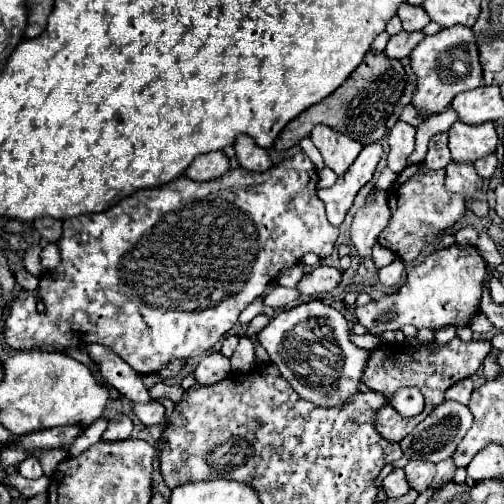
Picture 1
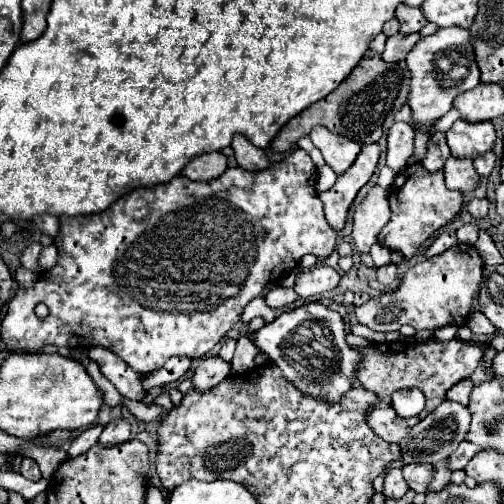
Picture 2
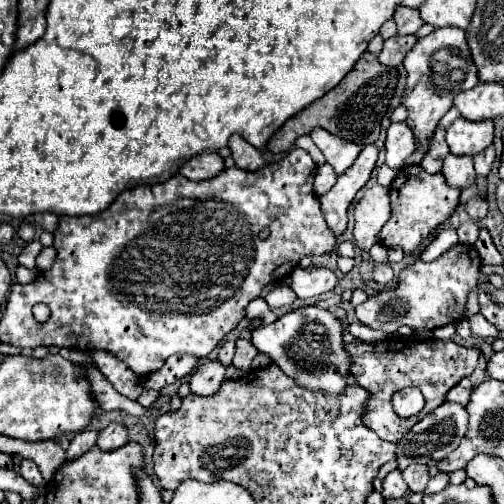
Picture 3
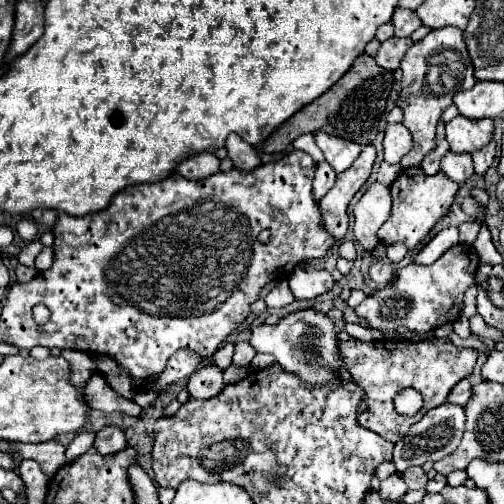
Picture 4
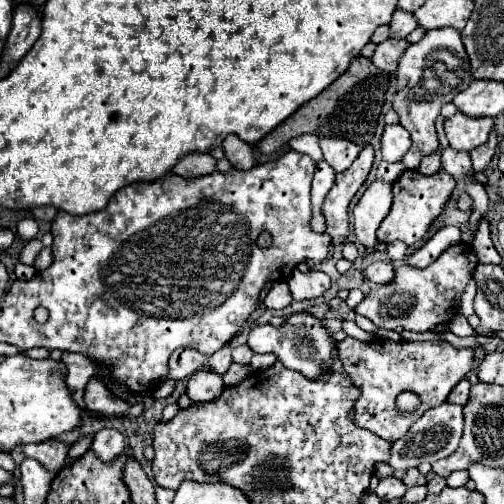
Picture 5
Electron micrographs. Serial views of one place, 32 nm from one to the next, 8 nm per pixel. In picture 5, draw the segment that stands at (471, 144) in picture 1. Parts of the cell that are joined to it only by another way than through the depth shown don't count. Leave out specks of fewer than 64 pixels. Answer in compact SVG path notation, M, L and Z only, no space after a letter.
M454 114L446 120L446 136L450 142L450 148L472 152L474 148L488 142L488 136L492 132L494 120L492 118L470 118L464 114Z

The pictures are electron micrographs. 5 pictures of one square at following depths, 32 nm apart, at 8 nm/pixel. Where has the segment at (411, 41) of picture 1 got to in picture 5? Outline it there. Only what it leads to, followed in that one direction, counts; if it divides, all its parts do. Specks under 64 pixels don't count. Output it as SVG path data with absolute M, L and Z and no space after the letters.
M388 38L384 40L382 44L378 44L374 56L372 56L372 62L380 68L380 70L386 70L386 72L394 72L398 68L398 60L400 56L404 54L404 50L410 46L408 40L396 40L396 38Z

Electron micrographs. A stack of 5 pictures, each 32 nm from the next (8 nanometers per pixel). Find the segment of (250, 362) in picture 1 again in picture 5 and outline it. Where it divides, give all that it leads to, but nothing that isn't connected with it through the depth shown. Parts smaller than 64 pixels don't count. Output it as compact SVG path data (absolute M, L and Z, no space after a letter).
M248 344L236 346L236 348L234 348L234 354L232 354L234 362L238 362L238 364L250 364L252 356L254 356L254 352L252 352L252 348L250 348Z

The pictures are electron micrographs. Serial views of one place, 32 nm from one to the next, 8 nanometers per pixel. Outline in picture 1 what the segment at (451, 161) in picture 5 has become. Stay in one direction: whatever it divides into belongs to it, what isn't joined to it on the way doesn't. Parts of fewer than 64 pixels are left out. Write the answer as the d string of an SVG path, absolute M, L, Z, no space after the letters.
M450 162L446 166L446 190L452 194L462 194L464 198L472 198L482 190L482 178L476 174L472 164L456 164Z

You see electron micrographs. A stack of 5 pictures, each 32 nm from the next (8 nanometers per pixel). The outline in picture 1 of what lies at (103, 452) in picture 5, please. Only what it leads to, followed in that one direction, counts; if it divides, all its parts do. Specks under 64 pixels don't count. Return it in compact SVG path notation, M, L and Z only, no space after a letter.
M120 412L116 418L110 420L106 432L102 434L102 440L124 440L124 438L130 438L132 428L134 428L132 420L124 412Z

